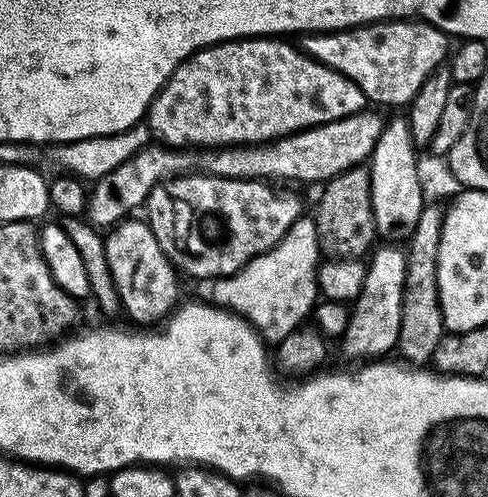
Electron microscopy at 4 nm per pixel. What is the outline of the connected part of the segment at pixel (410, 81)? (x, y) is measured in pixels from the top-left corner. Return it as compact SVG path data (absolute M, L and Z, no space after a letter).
M419 18L403 20L381 20L378 24L361 24L359 28L344 28L340 32L318 32L304 34L299 37L298 44L306 55L322 62L322 66L330 66L330 70L338 70L350 82L362 90L365 101L376 104L411 104L413 98L422 90L422 82L426 82L438 71L450 56L450 37L441 28L426 23Z

